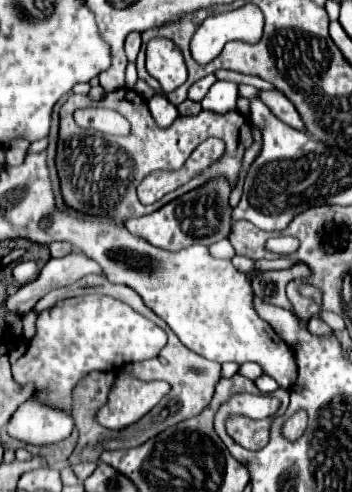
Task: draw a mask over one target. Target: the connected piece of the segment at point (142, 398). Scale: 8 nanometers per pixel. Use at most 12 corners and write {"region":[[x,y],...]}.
{"region":[[118,372],[98,422],[126,428],[150,412],[168,382]]}

